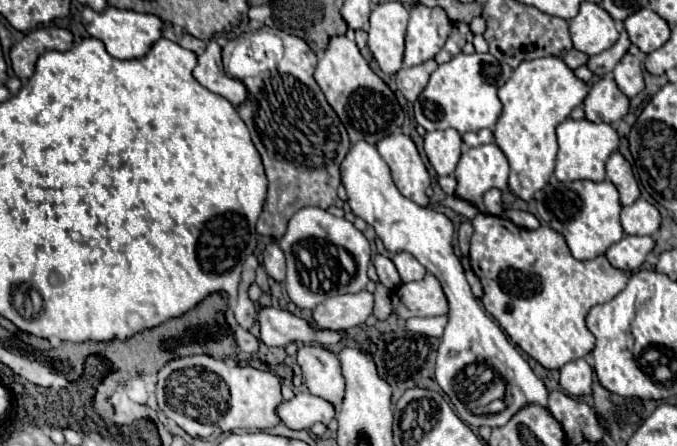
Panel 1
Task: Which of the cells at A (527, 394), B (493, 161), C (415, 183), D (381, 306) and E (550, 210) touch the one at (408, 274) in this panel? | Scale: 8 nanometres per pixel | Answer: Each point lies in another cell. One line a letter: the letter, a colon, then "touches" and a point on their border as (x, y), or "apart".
A: touches (414, 257)
B: apart
C: apart
D: apart
E: apart

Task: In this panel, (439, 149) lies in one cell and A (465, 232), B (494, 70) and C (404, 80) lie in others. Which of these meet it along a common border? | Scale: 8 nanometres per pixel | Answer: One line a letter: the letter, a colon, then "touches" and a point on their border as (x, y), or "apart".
A: apart
B: touches (445, 129)
C: apart

